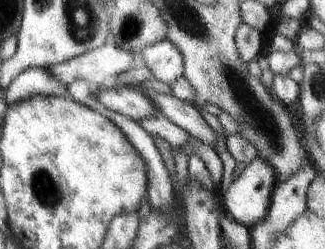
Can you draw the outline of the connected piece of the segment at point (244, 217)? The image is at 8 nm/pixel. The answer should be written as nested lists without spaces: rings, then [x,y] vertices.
[[[255,158],[234,180],[230,189],[221,192],[223,209],[233,221],[252,229],[266,220],[271,205],[271,192],[276,187],[276,177],[267,162]]]

